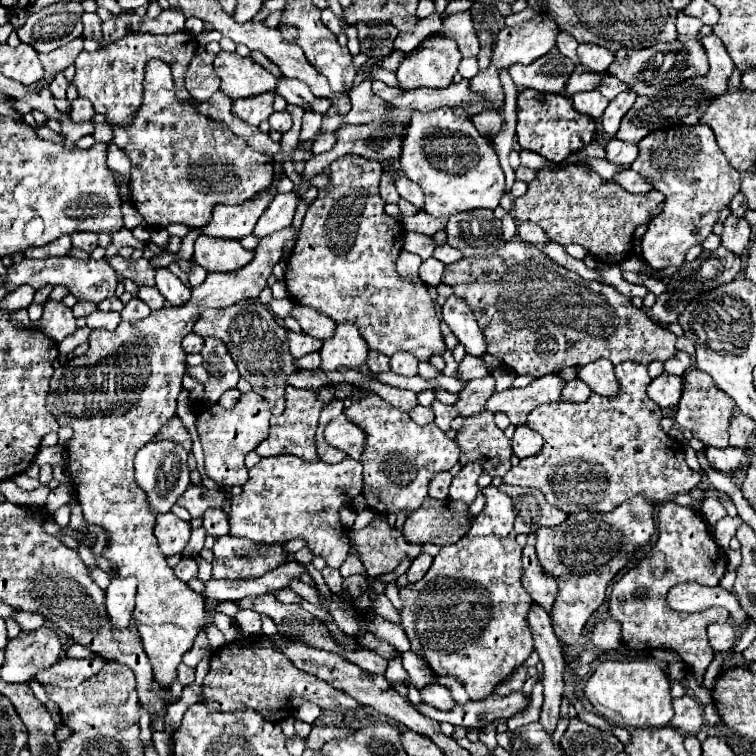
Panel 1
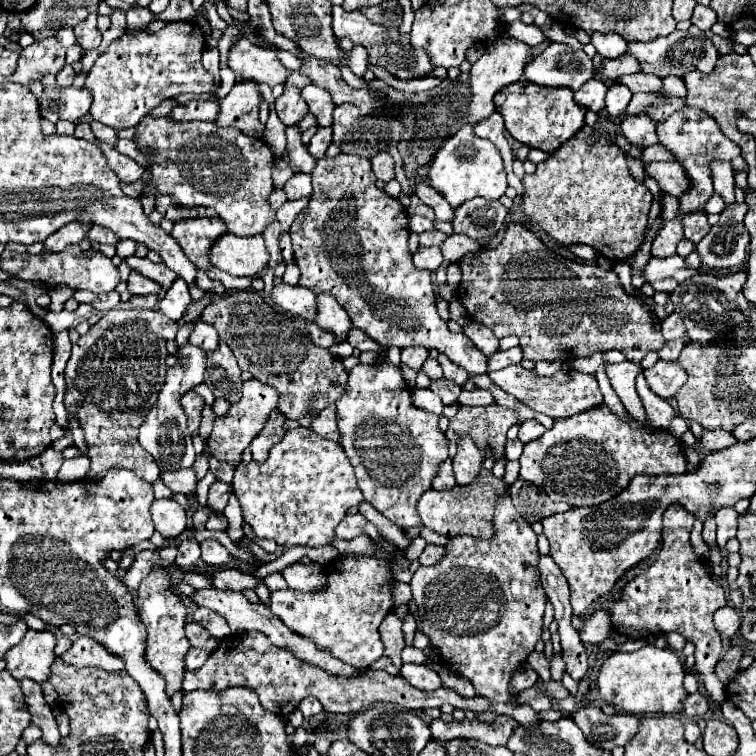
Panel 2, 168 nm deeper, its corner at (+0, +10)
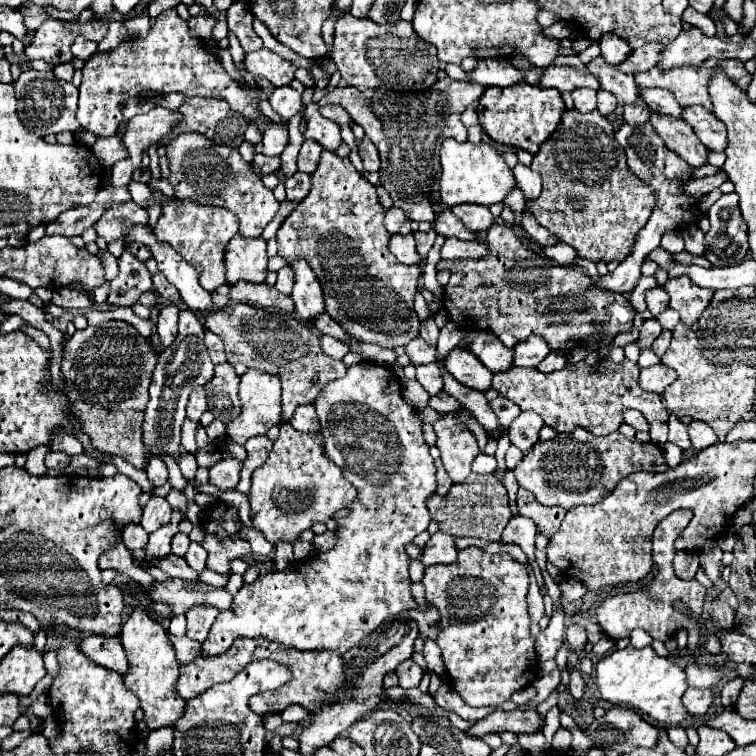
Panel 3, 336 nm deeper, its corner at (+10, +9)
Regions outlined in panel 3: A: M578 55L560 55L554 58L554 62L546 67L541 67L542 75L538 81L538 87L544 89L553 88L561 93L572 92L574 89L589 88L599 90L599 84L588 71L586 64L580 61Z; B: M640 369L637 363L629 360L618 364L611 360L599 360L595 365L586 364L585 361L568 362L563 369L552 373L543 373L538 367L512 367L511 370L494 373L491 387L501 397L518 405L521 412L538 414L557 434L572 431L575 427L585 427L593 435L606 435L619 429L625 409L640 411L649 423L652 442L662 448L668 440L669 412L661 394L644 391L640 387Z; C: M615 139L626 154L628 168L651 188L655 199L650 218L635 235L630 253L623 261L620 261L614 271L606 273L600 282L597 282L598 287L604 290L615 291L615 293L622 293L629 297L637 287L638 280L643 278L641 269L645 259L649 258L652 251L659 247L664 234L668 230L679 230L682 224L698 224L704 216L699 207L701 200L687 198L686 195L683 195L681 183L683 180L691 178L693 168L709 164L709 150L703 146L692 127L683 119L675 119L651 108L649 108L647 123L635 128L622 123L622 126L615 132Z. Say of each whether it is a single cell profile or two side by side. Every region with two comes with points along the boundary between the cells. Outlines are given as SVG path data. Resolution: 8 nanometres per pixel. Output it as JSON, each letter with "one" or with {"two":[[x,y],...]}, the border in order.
{"A":"one","B":"one","C":{"two":[[648,121],[663,142],[692,168]]}}

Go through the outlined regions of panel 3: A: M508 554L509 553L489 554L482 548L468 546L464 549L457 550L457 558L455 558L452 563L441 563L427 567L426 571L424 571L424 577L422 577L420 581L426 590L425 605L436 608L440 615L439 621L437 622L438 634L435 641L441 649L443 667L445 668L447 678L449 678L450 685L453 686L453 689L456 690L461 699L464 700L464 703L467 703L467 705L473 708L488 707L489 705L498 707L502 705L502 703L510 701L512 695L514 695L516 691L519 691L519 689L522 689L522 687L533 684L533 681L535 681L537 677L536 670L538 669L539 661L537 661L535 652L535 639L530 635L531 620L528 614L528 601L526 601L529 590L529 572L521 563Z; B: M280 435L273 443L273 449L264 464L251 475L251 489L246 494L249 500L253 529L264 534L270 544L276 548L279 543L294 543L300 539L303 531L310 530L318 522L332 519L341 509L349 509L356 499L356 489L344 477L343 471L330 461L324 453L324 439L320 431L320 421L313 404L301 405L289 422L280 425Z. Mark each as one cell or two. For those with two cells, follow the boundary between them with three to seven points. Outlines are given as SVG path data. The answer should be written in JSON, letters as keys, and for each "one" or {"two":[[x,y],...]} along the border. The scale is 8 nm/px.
{"A":"one","B":{"two":[[288,422],[300,431],[318,432]]}}

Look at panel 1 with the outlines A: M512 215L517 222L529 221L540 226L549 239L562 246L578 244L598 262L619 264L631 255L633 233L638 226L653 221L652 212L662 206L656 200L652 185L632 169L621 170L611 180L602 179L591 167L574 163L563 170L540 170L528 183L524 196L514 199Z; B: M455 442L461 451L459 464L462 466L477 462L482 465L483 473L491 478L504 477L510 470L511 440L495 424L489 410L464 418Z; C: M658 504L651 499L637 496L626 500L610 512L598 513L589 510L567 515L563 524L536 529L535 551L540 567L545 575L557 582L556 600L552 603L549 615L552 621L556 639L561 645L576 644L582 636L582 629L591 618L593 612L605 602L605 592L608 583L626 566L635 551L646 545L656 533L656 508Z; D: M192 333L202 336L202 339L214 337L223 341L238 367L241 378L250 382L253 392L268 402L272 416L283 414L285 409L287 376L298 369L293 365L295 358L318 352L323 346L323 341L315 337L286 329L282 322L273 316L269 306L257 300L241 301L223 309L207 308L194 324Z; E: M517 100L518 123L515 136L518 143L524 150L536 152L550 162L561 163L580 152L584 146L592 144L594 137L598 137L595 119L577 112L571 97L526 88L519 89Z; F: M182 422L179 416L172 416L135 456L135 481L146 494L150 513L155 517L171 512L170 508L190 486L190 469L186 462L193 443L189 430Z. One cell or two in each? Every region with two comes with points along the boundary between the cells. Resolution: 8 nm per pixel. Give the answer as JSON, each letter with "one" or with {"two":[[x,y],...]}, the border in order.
{"A":{"two":[[610,180],[618,183],[628,191],[652,191]]},"B":"one","C":"one","D":{"two":[[286,329],[288,351],[294,358]]},"E":"one","F":{"two":[[152,441],[169,439],[181,445],[188,452]]}}

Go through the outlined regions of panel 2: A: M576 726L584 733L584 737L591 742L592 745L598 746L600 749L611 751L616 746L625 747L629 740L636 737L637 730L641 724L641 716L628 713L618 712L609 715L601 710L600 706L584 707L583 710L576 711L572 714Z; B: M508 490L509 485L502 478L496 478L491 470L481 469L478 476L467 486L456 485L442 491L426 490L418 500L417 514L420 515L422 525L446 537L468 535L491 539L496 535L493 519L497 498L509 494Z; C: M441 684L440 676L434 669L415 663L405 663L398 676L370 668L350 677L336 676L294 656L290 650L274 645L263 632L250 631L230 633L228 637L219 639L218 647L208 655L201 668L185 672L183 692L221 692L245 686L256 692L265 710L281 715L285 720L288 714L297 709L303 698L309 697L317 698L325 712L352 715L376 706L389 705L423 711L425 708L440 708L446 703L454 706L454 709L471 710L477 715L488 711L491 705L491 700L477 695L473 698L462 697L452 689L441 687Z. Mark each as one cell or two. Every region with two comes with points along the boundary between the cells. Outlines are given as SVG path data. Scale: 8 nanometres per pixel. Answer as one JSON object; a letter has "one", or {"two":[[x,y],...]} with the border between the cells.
{"A":"one","B":"one","C":{"two":[[400,675],[416,688],[424,691],[441,687]]}}

